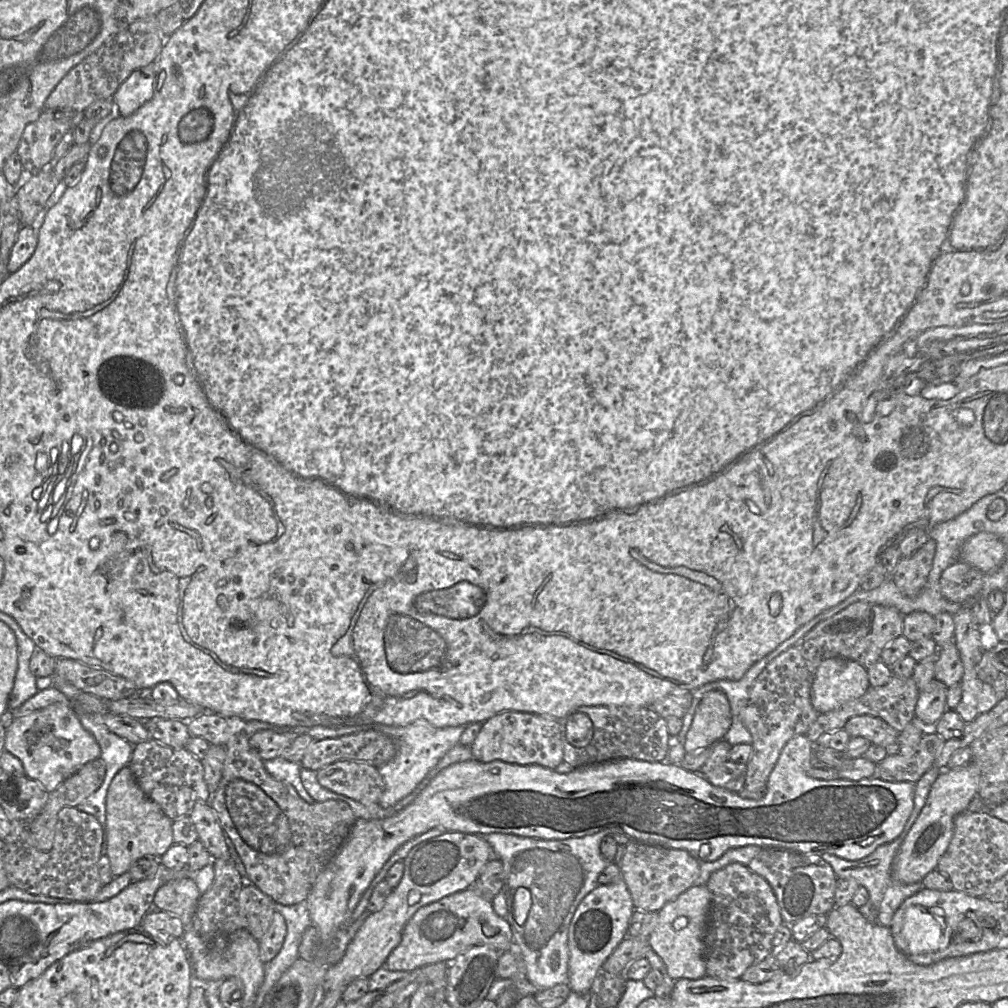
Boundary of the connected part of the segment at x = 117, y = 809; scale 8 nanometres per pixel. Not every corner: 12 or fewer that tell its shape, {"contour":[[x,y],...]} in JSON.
{"contour":[[129,767],[106,796],[114,876],[172,846],[173,820]]}

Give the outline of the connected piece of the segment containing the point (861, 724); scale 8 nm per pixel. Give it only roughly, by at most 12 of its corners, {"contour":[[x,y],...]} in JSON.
{"contour":[[852,717],[844,729],[872,745],[898,753],[900,733],[878,717]]}

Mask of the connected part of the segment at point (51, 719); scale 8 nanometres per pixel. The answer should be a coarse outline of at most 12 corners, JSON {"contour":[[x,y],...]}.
{"contour":[[71,704],[14,718],[4,750],[47,792],[100,746]]}

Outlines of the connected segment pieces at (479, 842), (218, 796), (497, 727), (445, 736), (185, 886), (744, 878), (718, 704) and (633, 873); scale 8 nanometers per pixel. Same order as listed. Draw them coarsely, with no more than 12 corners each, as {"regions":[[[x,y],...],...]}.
{"regions":[[[483,836],[415,846],[383,908],[327,969],[329,991],[368,978],[418,909],[473,886],[497,859]],[[235,726],[210,805],[246,880],[306,900],[355,815],[308,804]],[[506,711],[484,723],[474,760],[563,761],[557,719]],[[469,725],[369,726],[392,738],[396,756],[377,768],[378,803],[412,793]],[[192,878],[171,880],[154,908],[192,924],[201,893]],[[712,873],[706,976],[738,980],[784,923],[763,877]],[[709,691],[683,742],[686,753],[723,739],[732,722],[729,700]],[[630,840],[619,863],[635,909],[694,886],[686,850]]]}

